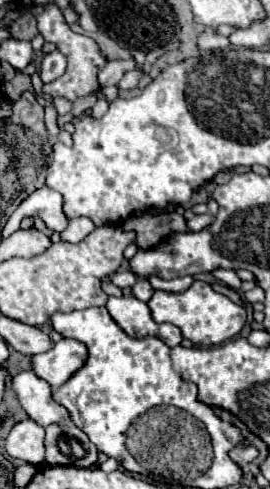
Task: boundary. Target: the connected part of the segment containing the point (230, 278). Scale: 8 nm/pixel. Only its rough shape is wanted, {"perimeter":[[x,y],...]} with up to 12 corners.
{"perimeter":[[213,270],[211,276],[233,290],[241,290],[241,280],[233,270]]}

